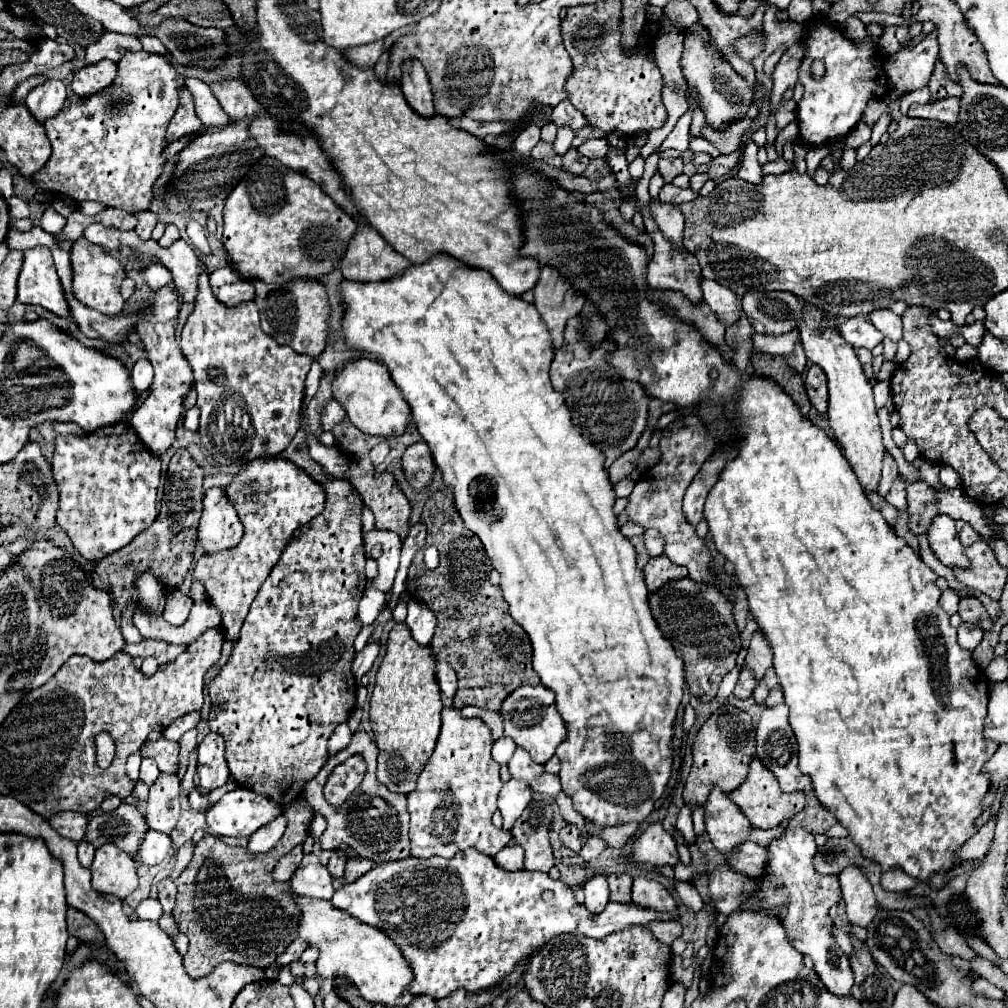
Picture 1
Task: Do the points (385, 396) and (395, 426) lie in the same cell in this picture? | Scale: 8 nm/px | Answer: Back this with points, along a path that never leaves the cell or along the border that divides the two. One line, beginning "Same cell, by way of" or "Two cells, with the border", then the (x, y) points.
Same cell, by way of (376, 419)

